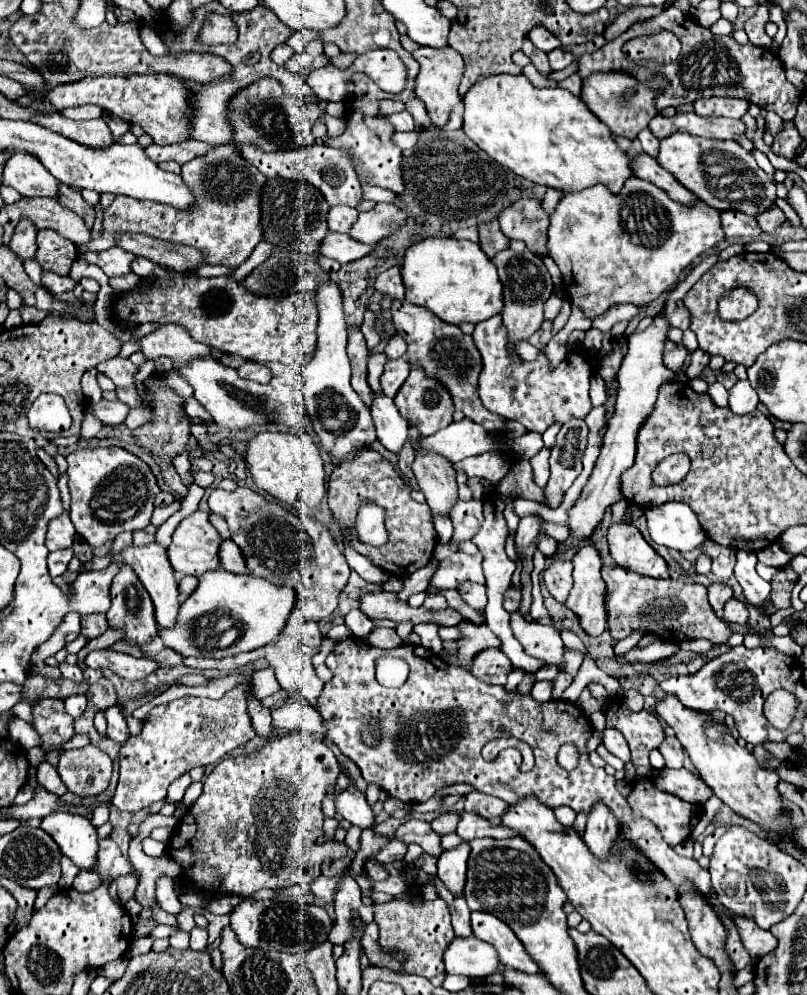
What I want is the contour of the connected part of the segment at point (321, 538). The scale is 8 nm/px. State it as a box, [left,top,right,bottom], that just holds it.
[208,486,350,636]

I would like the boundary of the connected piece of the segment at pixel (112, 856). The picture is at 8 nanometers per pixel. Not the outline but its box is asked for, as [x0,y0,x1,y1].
[97,838,138,880]

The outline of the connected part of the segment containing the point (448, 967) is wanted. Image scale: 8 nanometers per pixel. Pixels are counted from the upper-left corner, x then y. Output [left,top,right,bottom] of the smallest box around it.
[442,936,500,978]

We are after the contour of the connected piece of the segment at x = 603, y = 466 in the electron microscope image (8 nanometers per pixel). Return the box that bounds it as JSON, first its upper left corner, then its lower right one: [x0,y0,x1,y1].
[558,316,676,550]

